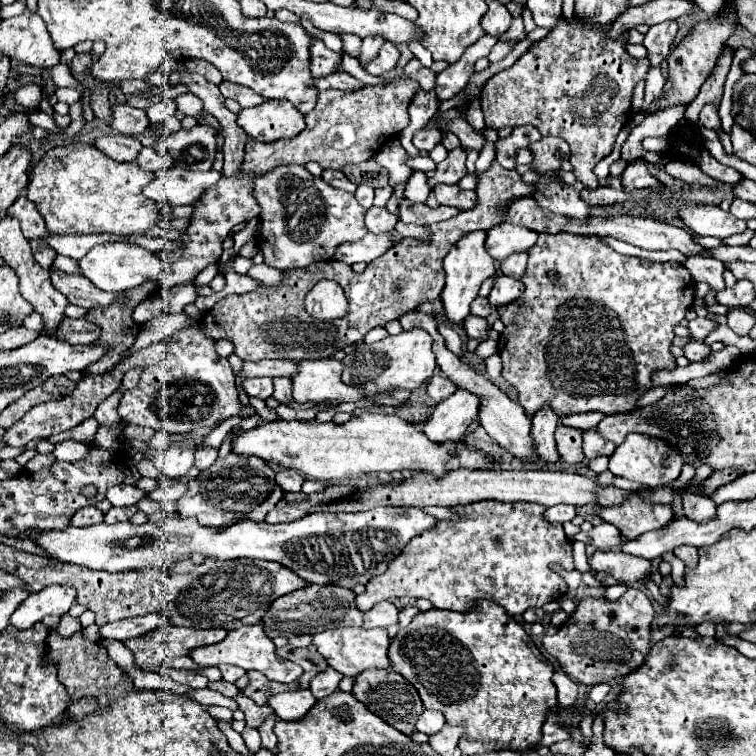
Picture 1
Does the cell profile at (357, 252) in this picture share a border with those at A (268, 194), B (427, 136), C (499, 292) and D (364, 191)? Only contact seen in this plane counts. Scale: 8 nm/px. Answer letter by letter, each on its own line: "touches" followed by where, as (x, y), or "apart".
A: touches (347, 241)
B: apart
C: apart
D: apart

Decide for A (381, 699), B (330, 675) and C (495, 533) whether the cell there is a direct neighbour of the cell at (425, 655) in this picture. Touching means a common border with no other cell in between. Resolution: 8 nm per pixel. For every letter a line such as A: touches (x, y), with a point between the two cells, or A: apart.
A: touches (411, 684)
B: apart
C: touches (473, 603)

